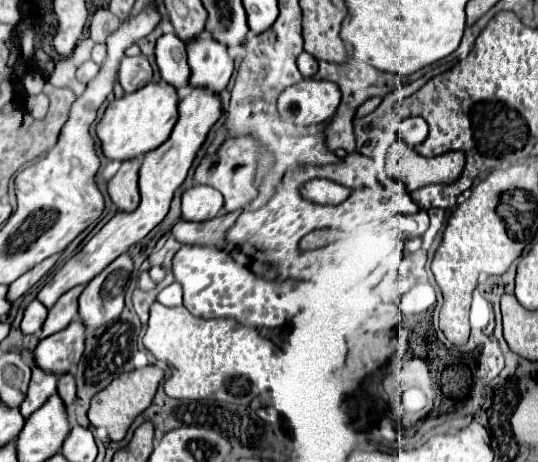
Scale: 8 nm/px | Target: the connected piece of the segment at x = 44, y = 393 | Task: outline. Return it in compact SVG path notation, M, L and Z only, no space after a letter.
M31 363L31 369L33 369L33 377L29 383L29 393L19 407L23 417L29 417L31 413L35 413L39 407L45 405L45 401L51 395L57 393L57 377L55 375L41 371L39 367L35 367L35 363Z

